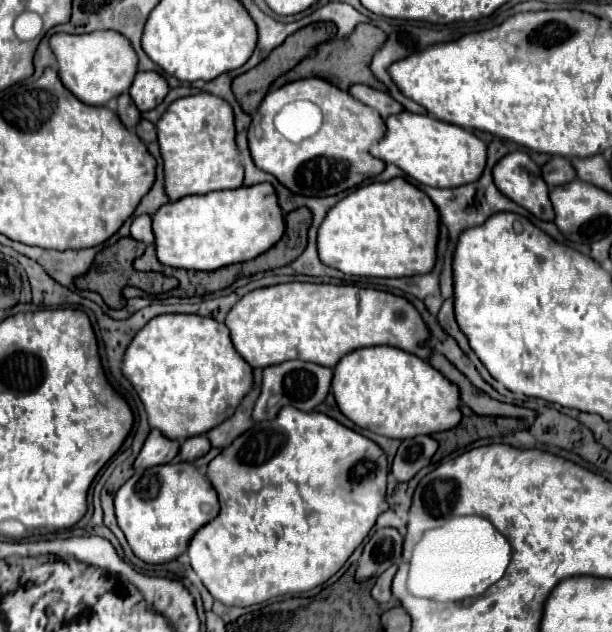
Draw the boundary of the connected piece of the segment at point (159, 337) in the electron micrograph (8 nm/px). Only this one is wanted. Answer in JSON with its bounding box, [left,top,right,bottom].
[122,314,254,440]

